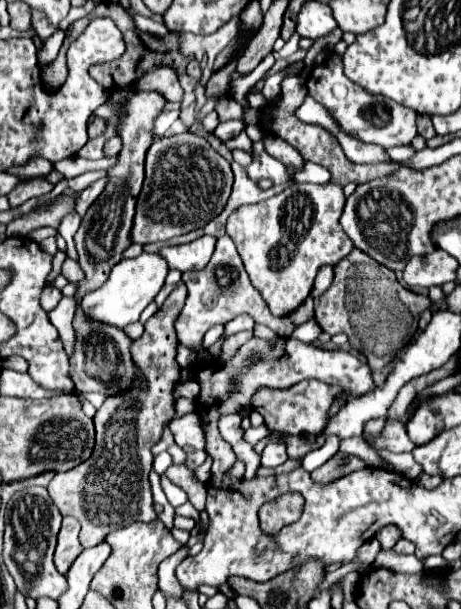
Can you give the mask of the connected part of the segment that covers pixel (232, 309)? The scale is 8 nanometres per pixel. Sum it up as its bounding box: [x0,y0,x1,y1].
[176,234,296,354]

